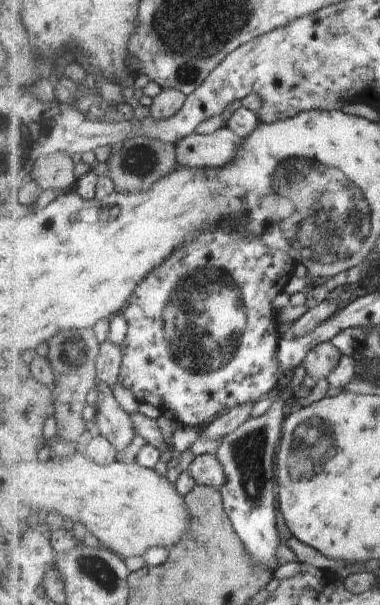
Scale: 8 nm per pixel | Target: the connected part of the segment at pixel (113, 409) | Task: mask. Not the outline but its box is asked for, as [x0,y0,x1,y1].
[94,380,138,452]

